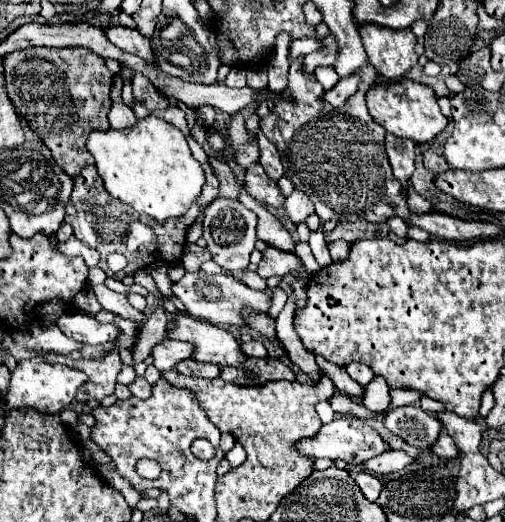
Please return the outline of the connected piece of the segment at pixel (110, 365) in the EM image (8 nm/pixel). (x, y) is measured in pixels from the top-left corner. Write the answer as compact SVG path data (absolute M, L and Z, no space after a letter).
M117 351L107 353L99 361L87 361L87 359L73 361L73 359L65 357L65 355L55 355L55 353L45 355L45 361L47 363L63 363L63 365L75 367L75 369L83 371L89 377L89 381L77 391L77 401L87 401L87 399L101 401L103 397L113 395L117 375L119 375L119 371L123 367Z

